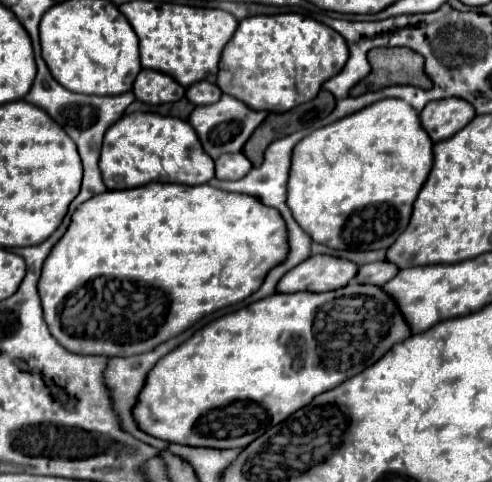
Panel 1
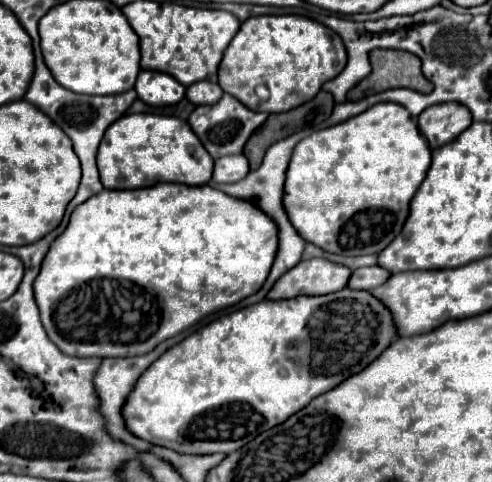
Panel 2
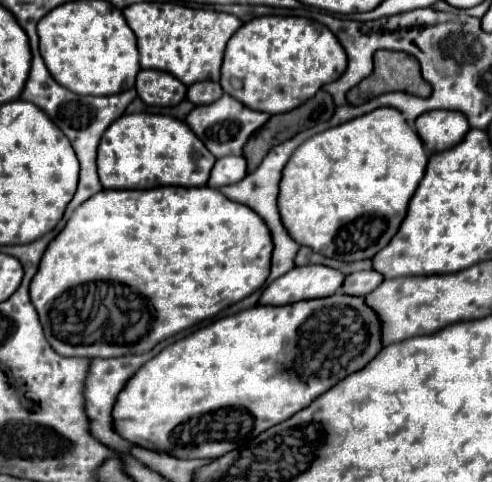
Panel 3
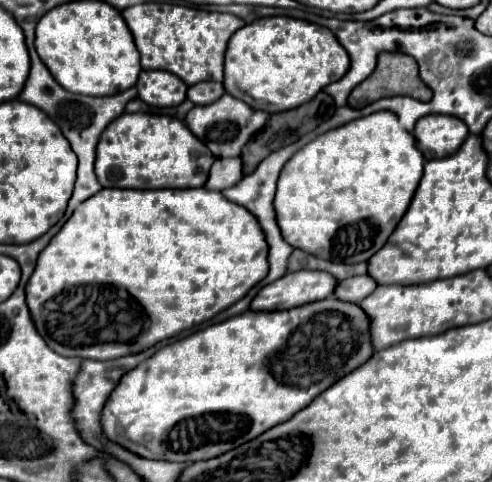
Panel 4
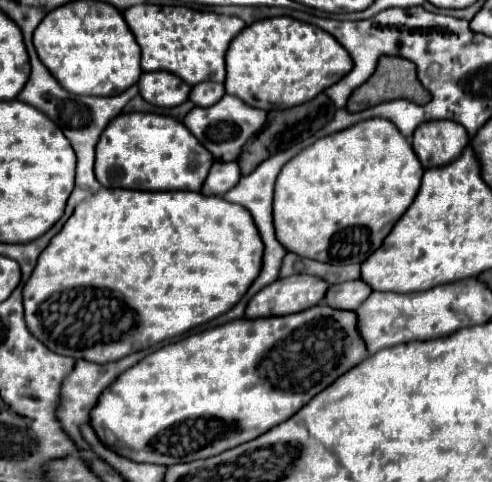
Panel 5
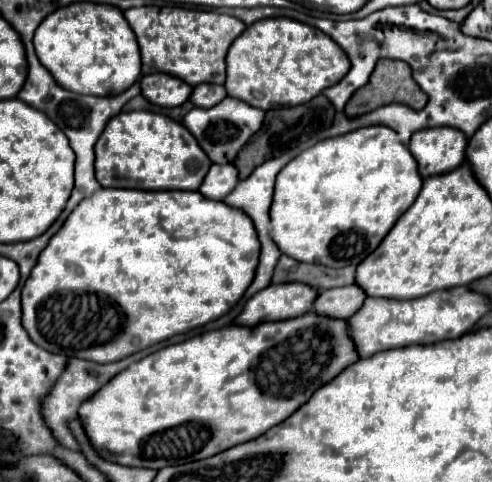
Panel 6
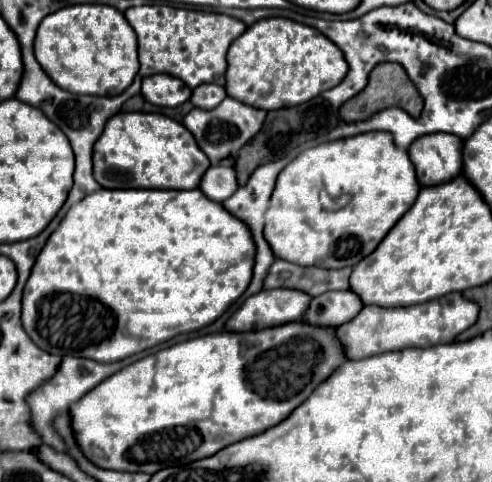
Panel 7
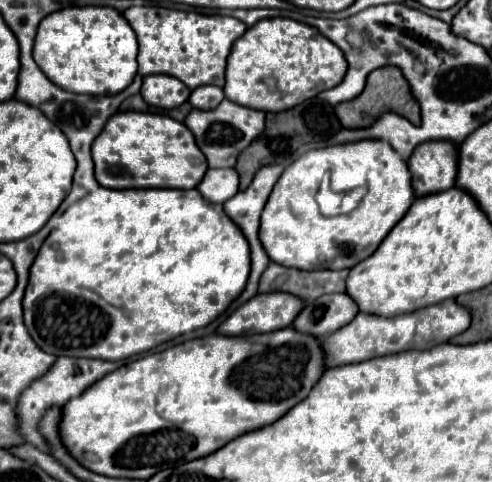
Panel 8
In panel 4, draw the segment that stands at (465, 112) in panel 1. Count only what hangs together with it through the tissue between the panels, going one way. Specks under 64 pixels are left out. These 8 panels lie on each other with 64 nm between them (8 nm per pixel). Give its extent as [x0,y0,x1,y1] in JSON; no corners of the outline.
[414,116,468,160]

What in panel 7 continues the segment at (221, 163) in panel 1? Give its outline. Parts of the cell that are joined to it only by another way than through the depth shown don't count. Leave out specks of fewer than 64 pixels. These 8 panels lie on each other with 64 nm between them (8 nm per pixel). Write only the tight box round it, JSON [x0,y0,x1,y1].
[200,166,238,202]

